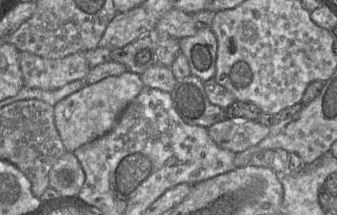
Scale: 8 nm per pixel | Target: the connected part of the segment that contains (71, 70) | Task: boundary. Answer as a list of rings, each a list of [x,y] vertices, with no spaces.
[[[20,52],[19,64],[24,86],[52,91],[75,81],[84,80],[90,70],[86,52],[77,52],[62,59],[46,59]]]

